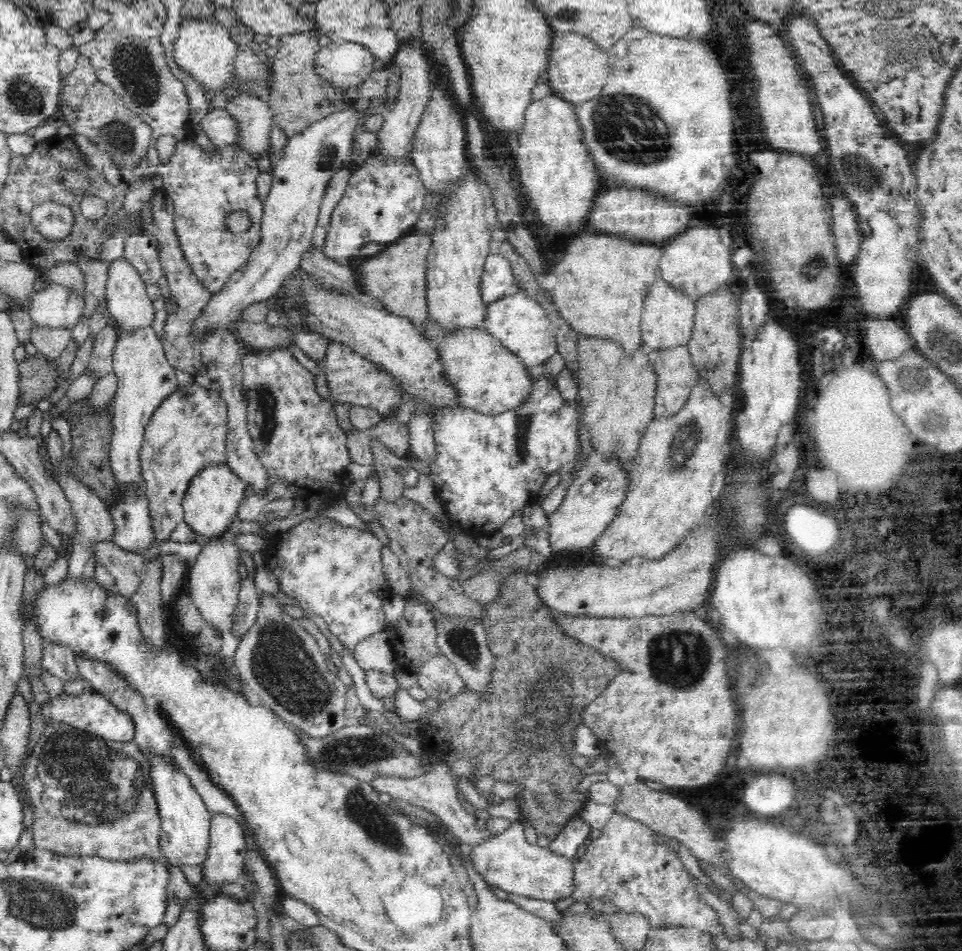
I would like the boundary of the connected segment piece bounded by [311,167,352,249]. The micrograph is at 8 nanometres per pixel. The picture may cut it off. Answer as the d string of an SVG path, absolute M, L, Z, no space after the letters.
M341 168L330 178L326 185L323 199L320 201L319 220L314 228L314 238L312 238L313 246L322 248L325 245L325 239L330 228L331 214L335 208L337 201L341 199L346 185L350 180L352 172L349 168Z

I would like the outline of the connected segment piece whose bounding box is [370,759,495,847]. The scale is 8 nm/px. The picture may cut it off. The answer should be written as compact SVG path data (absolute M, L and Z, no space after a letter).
M442 759L434 763L434 768L422 776L416 778L396 778L396 777L380 777L374 778L370 784L378 793L389 794L393 800L404 799L410 801L418 808L427 810L442 822L442 824L452 831L456 838L460 838L460 842L470 844L470 846L480 846L484 844L488 838L494 836L490 830L486 828L478 828L476 826L476 816L466 812L460 804L460 799L457 796L456 782L452 778L450 768Z

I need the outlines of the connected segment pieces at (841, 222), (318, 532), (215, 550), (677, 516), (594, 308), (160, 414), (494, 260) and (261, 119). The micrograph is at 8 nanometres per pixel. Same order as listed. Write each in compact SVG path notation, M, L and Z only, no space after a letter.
M832 198L832 234L836 236L836 252L842 266L854 263L862 246L864 234L849 198Z
M314 517L288 530L273 532L267 539L265 553L259 558L261 565L276 575L279 589L295 598L299 606L310 614L321 616L334 636L354 656L354 646L375 632L383 630L386 624L383 602L392 590L387 583L380 550L382 544L370 530L338 525L328 517Z
M226 530L220 536L209 538L208 544L202 546L196 562L188 566L190 576L188 595L202 618L210 622L222 635L231 632L231 614L242 582L238 574L242 566L242 548L236 544L237 536L232 530Z
M699 378L686 404L676 416L655 418L646 427L639 442L638 454L626 469L627 493L619 504L614 520L592 546L592 552L596 554L600 564L618 566L636 556L642 556L647 560L658 560L671 552L692 528L700 526L714 500L710 493L714 476L719 472L724 462L724 454L727 453L731 437L730 412L731 409L720 403L707 384Z
M608 235L578 236L568 246L562 260L554 266L553 272L556 274L556 285L553 288L554 303L558 305L562 317L577 333L613 340L621 346L626 356L642 352L644 340L640 338L642 336L640 316L648 286L652 286L658 278L661 252L661 246L636 243Z
M198 383L181 386L153 412L141 440L140 472L145 485L155 542L166 544L178 524L185 521L183 500L189 480L206 465L225 461L227 404L219 392Z
M489 253L481 272L479 289L486 305L517 289L511 264L505 256Z
M240 90L234 102L227 104L226 109L240 123L240 146L252 153L254 159L260 158L270 144L270 131L274 118L269 102L264 102Z

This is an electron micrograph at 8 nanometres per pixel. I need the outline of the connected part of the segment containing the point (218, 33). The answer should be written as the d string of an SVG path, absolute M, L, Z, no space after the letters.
M181 18L179 20L178 36L174 40L174 57L178 66L196 80L204 89L218 93L226 84L230 84L234 76L236 60L236 45L228 30L213 18Z

